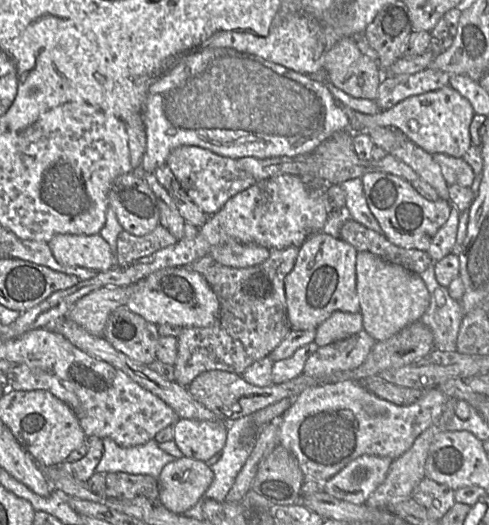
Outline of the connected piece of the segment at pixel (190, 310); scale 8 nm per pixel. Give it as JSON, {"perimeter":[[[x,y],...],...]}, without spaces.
{"perimeter":[[[187,267],[165,268],[130,285],[125,306],[153,324],[168,323],[181,328],[210,327],[219,314],[218,298],[206,279]]]}

